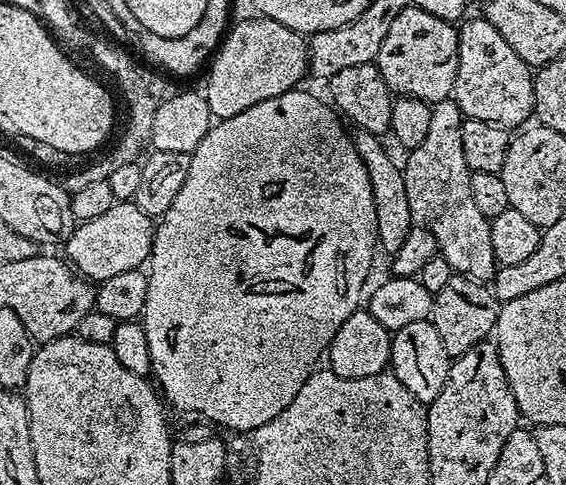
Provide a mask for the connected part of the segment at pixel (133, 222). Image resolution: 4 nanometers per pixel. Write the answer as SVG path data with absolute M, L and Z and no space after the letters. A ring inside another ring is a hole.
M116 201L104 215L77 225L66 243L67 257L79 273L99 284L118 276L118 272L141 269L152 257L153 235L154 219L135 201Z

